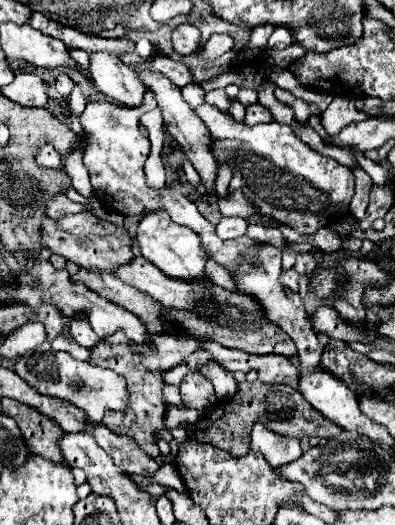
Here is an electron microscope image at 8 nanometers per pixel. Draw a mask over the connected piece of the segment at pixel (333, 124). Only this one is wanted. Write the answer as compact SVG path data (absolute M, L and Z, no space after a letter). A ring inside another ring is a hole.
M339 96L337 98L339 102L335 104L331 104L327 110L325 110L325 114L323 114L323 118L321 118L321 122L325 124L325 130L333 136L333 134L337 134L337 132L341 132L341 128L345 128L347 124L351 124L351 122L355 122L355 120L365 120L365 118L369 118L367 114L363 114L363 112L359 112L357 108L355 108L355 104L353 104L353 98L349 98L349 96Z

